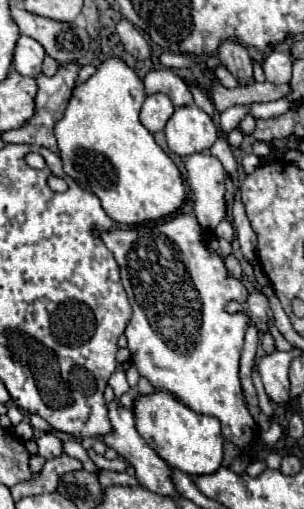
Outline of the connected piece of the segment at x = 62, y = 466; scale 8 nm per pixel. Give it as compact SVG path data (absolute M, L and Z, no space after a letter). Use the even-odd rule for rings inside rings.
M59 456L59 458L53 458L53 460L47 460L43 470L29 482L20 482L16 485L27 485L24 483L33 483L33 492L55 492L59 482L61 482L61 476L67 474L67 472L75 472L75 470L81 470L83 464L75 458L69 458L69 456Z

